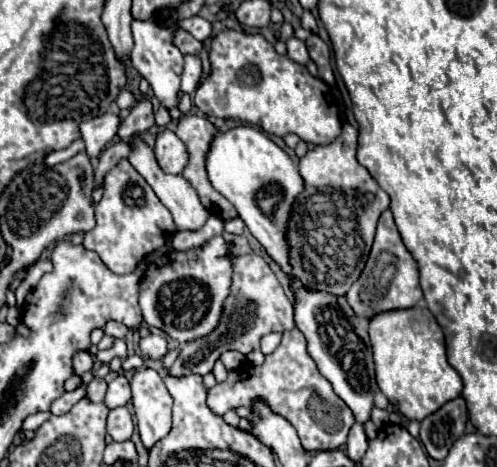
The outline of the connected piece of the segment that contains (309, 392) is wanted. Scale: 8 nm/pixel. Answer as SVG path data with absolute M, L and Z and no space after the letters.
M299 329L285 331L279 347L265 357L263 365L255 367L251 363L243 363L241 367L231 369L223 383L209 389L207 405L213 409L213 413L223 415L233 407L249 405L257 399L265 401L273 413L285 417L297 429L307 451L343 447L353 425L351 409L333 393L329 381L325 381L317 365L313 365L313 359L305 349L305 337L301 337Z

